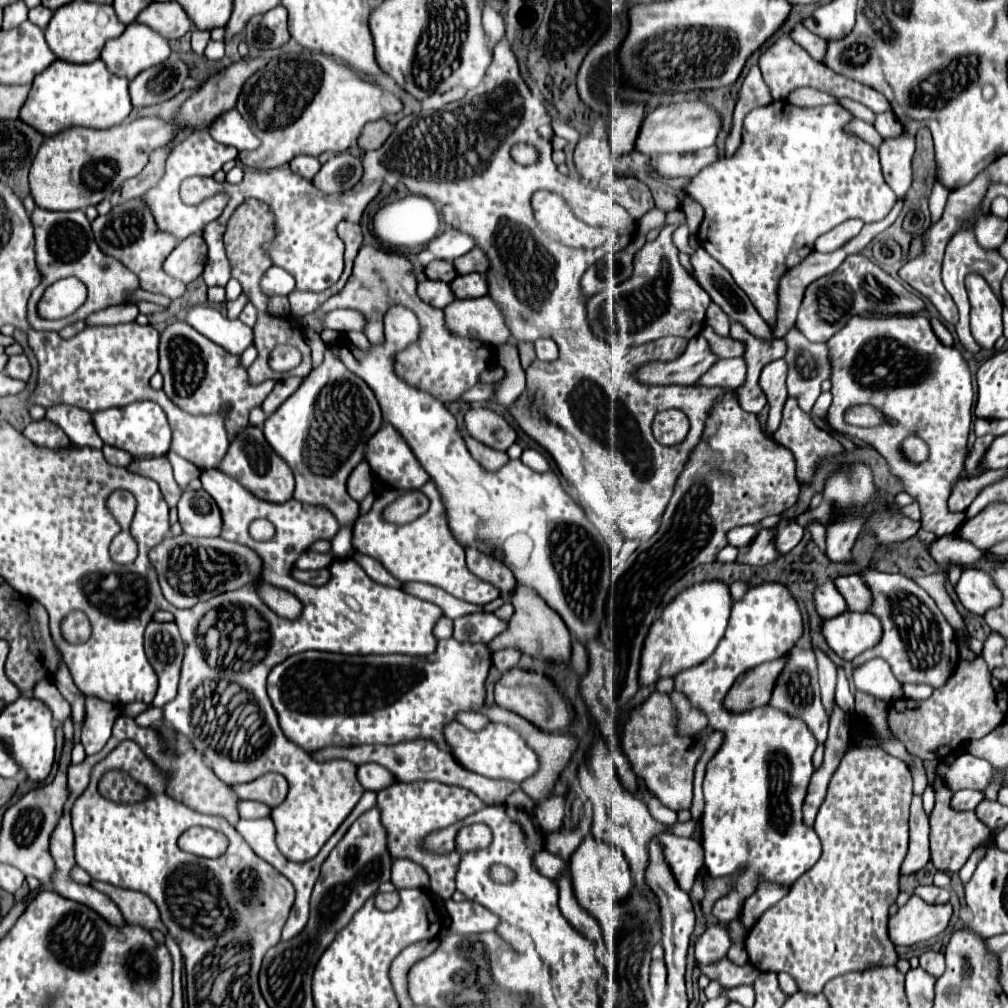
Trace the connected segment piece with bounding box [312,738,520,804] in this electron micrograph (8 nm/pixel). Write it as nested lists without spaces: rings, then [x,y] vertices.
[[[414,738],[414,740],[404,740],[396,746],[386,745],[364,745],[351,746],[348,748],[330,747],[317,750],[312,753],[315,760],[323,762],[335,758],[346,759],[356,765],[367,762],[375,762],[382,764],[394,778],[396,782],[414,782],[414,780],[436,780],[442,784],[454,784],[454,786],[462,786],[470,792],[474,792],[484,804],[502,804],[506,800],[506,796],[510,796],[512,792],[520,790],[520,784],[510,782],[510,780],[492,780],[480,774],[474,774],[466,768],[462,768],[454,756],[446,750],[442,750],[438,746],[438,742],[430,740],[430,738]]]

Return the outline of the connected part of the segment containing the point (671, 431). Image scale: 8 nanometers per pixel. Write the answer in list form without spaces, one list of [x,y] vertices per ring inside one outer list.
[[[664,410],[656,414],[652,432],[654,438],[666,446],[682,442],[682,438],[686,438],[686,414],[678,410]]]

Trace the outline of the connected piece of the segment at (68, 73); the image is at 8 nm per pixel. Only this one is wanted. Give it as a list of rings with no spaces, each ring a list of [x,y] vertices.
[[[56,60],[34,78],[30,98],[26,100],[26,106],[22,106],[20,118],[22,122],[30,122],[44,136],[52,136],[68,126],[110,128],[122,124],[130,116],[132,104],[128,82],[128,78],[112,74],[102,60],[94,60],[90,64]]]

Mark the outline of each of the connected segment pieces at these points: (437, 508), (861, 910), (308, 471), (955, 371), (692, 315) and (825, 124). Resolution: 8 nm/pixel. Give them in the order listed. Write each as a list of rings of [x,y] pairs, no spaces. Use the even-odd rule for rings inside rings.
[[[432,480],[426,482],[422,486],[422,492],[430,500],[428,512],[424,512],[414,522],[392,524],[382,516],[382,512],[386,506],[390,506],[394,502],[394,498],[402,496],[402,492],[400,490],[380,490],[370,514],[364,514],[354,524],[354,532],[352,532],[354,550],[380,560],[384,564],[384,568],[394,578],[398,578],[402,584],[406,584],[406,582],[432,584],[432,586],[438,586],[438,588],[446,590],[448,594],[452,594],[460,600],[480,604],[480,606],[498,598],[500,590],[496,586],[492,586],[490,582],[486,582],[482,578],[476,578],[466,568],[464,548],[458,544],[458,540],[454,538],[454,534],[448,526],[446,508],[444,508],[444,502],[442,502],[442,496],[440,496],[436,484]]]
[[[852,746],[846,750],[814,822],[814,830],[822,842],[822,856],[748,932],[746,950],[752,966],[760,972],[786,972],[796,980],[800,992],[818,994],[836,976],[896,964],[898,954],[888,938],[888,908],[900,892],[898,874],[908,846],[910,800],[912,776],[900,758],[886,754],[878,746]]]
[[[326,354],[324,362],[302,380],[300,388],[266,418],[262,430],[268,444],[294,472],[294,500],[324,506],[342,524],[354,522],[354,514],[358,514],[358,504],[346,494],[346,478],[362,462],[366,442],[378,432],[382,422],[380,406],[370,386],[332,354]]]
[[[850,318],[848,324],[828,340],[828,358],[830,358],[830,382],[832,382],[832,406],[828,410],[828,424],[846,434],[856,436],[870,444],[878,454],[888,462],[888,470],[896,476],[904,490],[920,504],[922,510],[922,530],[940,536],[956,532],[956,528],[965,520],[963,512],[951,513],[948,509],[948,496],[954,482],[964,474],[964,462],[968,458],[968,432],[970,432],[970,406],[972,406],[972,384],[970,370],[962,354],[954,346],[944,346],[932,326],[930,320],[920,318]],[[854,404],[872,404],[880,408],[888,418],[896,420],[896,426],[876,426],[876,428],[856,428],[844,422],[846,408]],[[908,436],[918,436],[928,444],[928,460],[922,464],[912,462],[902,452],[902,442]]]
[[[680,224],[664,226],[654,242],[646,242],[634,256],[632,276],[620,284],[620,308],[616,308],[616,312],[622,310],[622,316],[616,316],[614,334],[622,344],[638,346],[662,336],[684,336],[690,340],[704,328],[704,314],[710,304],[710,296],[682,268],[678,260],[678,248],[672,242],[676,228],[680,228]]]
[[[782,100],[752,110],[744,120],[738,152],[704,168],[686,186],[686,192],[704,208],[704,220],[696,234],[698,244],[732,274],[734,282],[746,292],[770,328],[776,326],[780,278],[786,270],[804,262],[814,250],[816,238],[850,218],[878,222],[886,218],[898,200],[884,182],[878,150],[848,130],[852,118],[854,116],[840,104],[798,108]]]

